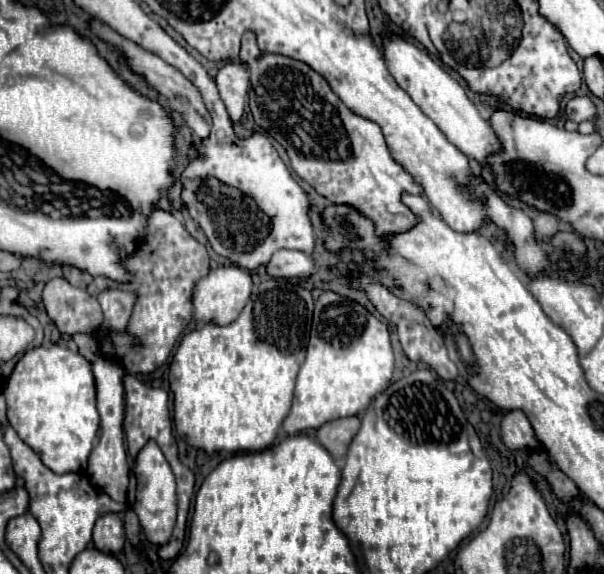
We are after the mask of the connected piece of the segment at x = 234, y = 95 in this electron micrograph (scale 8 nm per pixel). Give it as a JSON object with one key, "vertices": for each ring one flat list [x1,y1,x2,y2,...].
{"vertices":[[241,62,225,64,219,74,215,76,215,84,219,86,219,96,229,112,233,122,239,122,245,110,245,100,249,92,249,72,247,66]]}

